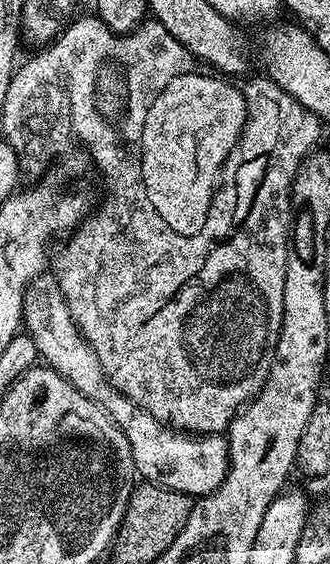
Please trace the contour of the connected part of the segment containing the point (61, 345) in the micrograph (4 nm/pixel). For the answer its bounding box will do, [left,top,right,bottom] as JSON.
[23,276,231,500]

